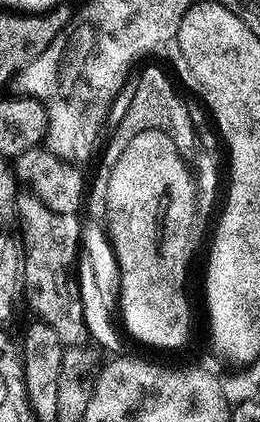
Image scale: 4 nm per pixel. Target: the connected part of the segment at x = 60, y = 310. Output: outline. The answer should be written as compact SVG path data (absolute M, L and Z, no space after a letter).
M24 189L16 196L16 217L20 235L24 238L22 248L22 276L24 275L24 299L37 320L46 322L58 333L65 347L82 347L89 342L86 321L83 320L82 297L77 283L78 252L82 247L82 223L76 215L54 213L31 190Z

